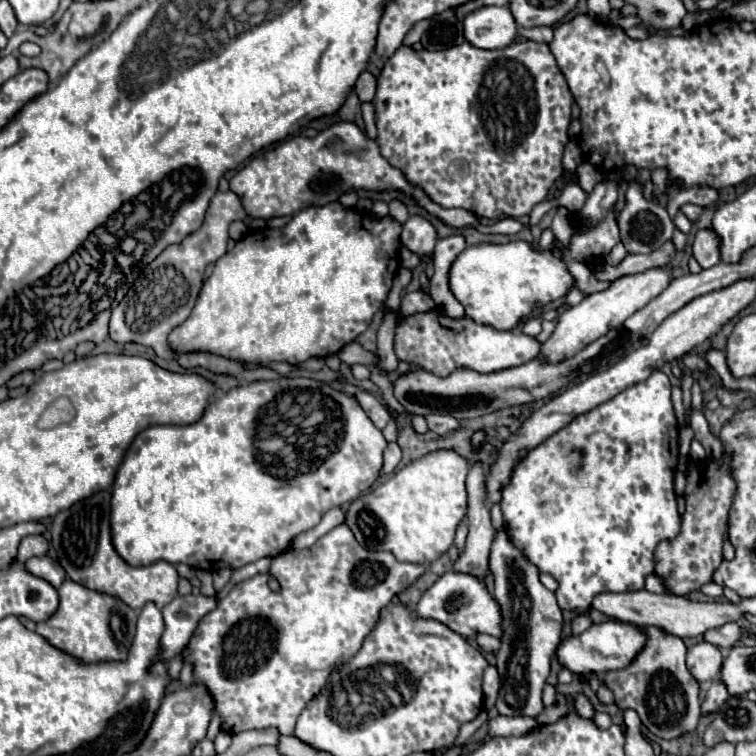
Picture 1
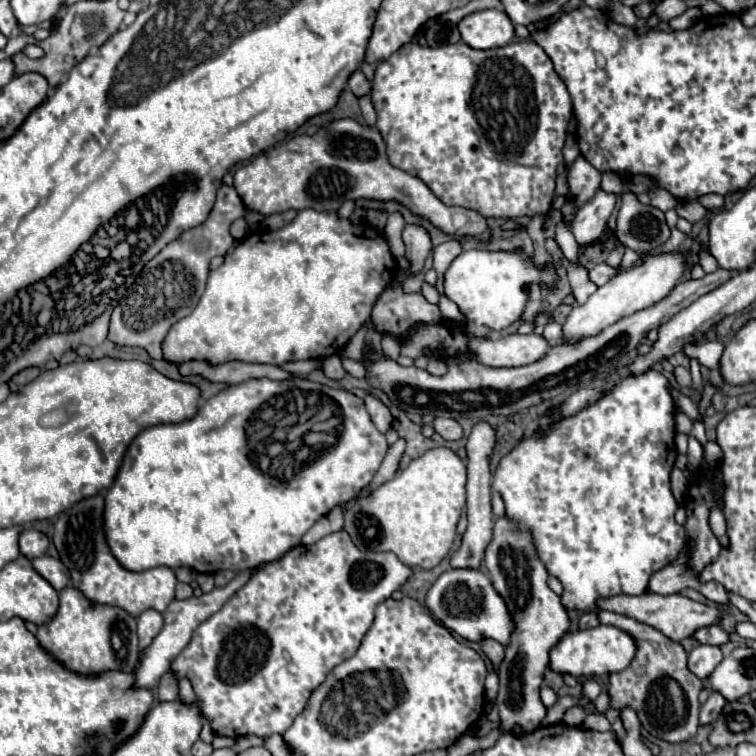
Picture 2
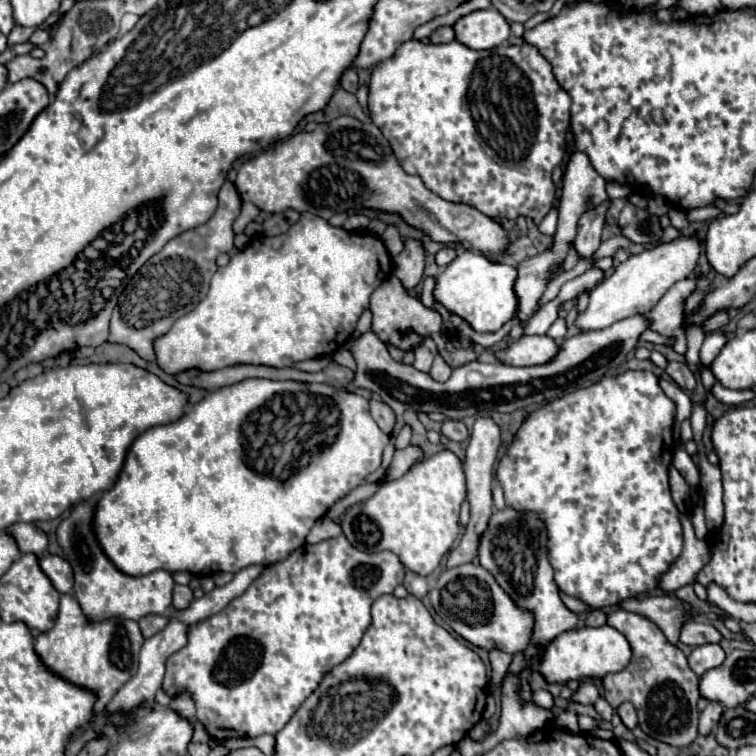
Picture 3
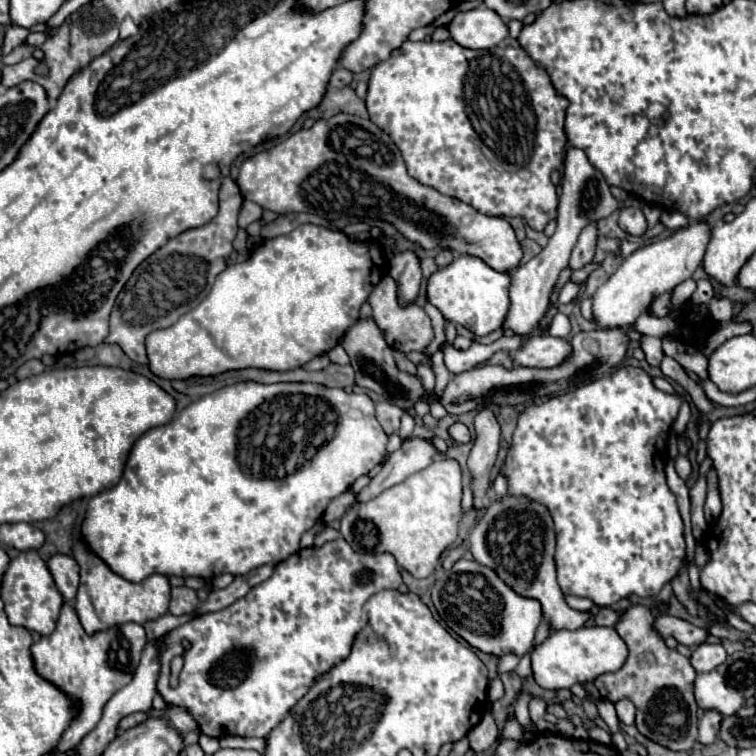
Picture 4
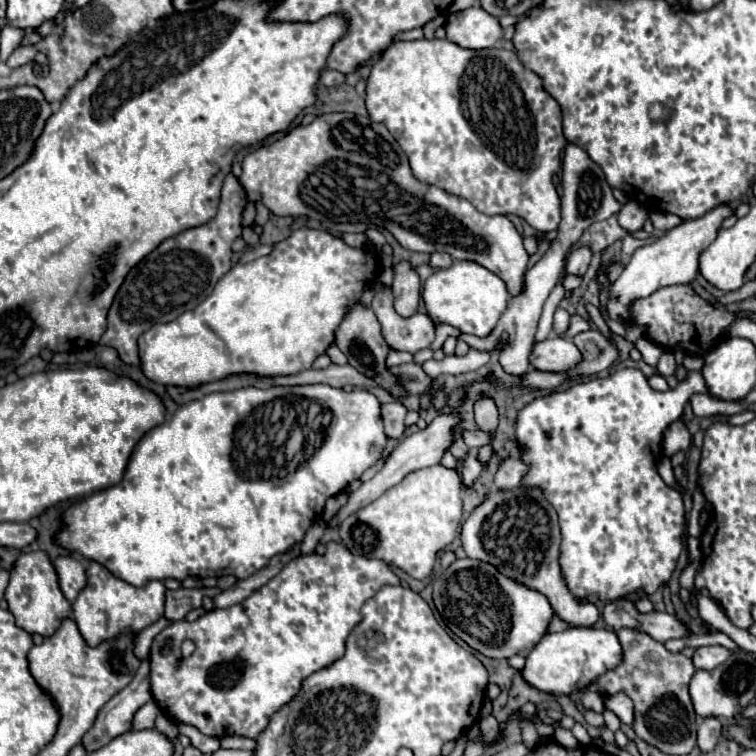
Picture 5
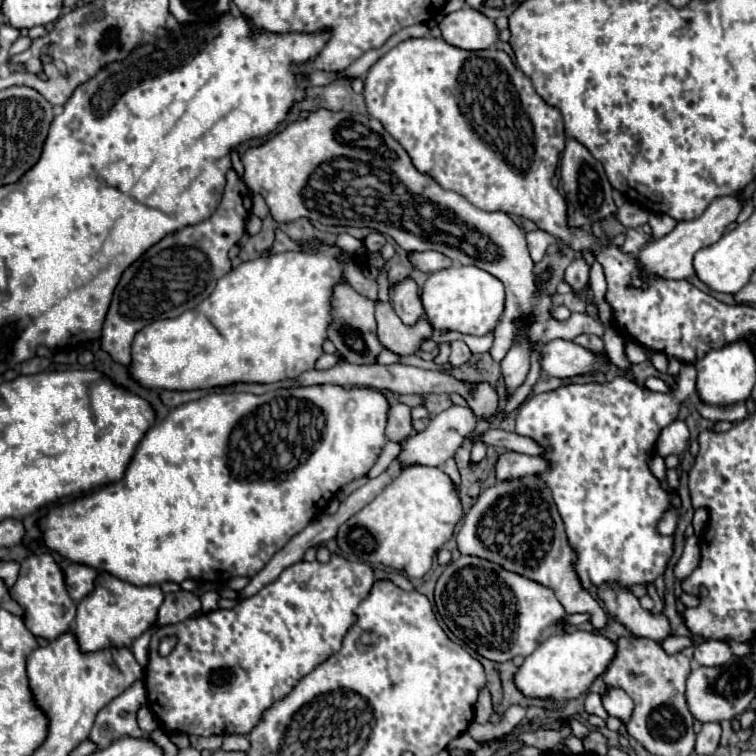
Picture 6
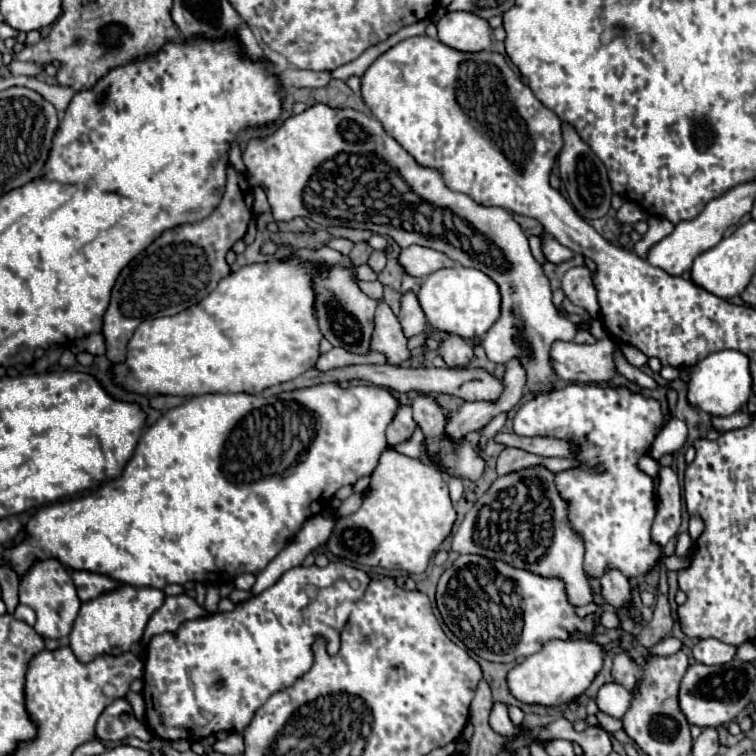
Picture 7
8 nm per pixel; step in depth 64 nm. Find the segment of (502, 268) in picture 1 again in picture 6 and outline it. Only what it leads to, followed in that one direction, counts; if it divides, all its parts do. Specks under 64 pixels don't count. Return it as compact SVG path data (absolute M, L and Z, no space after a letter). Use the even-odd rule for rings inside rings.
M452 264L450 268L438 270L428 276L422 288L422 306L432 328L484 336L494 330L494 324L498 324L504 312L504 286L498 278L480 268Z

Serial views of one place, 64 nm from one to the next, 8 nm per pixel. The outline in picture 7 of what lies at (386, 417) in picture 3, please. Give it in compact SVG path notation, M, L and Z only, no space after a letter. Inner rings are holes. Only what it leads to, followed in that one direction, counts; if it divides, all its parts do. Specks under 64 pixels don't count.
M400 406L394 420L390 422L390 426L386 428L386 440L388 440L388 446L396 446L400 442L406 442L412 432L416 430L416 422L412 418L412 406Z

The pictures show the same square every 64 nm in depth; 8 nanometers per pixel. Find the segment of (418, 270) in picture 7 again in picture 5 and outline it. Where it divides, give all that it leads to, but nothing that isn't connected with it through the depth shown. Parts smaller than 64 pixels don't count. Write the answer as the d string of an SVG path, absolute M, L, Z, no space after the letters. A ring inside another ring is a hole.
M434 252L434 254L430 254L430 260L428 260L428 264L432 264L434 268L448 268L448 266L452 266L452 258L450 256L446 256L444 252Z

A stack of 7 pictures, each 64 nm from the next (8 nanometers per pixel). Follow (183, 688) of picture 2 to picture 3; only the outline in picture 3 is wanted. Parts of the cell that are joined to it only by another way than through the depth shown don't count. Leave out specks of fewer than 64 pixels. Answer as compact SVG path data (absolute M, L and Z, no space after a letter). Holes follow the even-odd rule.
M186 694L178 696L176 700L170 702L168 708L170 708L172 712L176 712L180 718L184 718L184 720L188 720L188 722L194 722L194 702L190 700L190 696L186 696Z

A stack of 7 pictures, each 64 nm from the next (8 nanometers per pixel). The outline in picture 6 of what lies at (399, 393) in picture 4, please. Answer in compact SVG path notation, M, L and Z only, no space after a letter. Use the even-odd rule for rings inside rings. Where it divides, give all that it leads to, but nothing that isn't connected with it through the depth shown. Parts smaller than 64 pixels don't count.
M336 282L330 304L332 304L332 310L330 310L332 322L326 328L328 340L334 342L336 350L342 352L346 362L374 364L376 354L382 350L382 346L378 344L378 338L376 338L376 320L374 320L376 302L358 294L348 282Z

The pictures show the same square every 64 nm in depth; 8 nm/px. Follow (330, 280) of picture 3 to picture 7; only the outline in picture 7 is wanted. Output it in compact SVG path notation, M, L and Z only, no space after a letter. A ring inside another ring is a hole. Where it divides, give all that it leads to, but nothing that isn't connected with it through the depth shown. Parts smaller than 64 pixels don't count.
M296 256L284 262L274 260L266 264L250 264L222 278L216 290L202 302L194 304L194 308L182 310L174 316L144 320L128 342L126 360L122 364L112 364L110 368L114 382L140 394L202 396L208 392L260 394L270 386L294 380L312 368L320 356L318 342L322 340L322 334L312 308L312 272L312 264Z

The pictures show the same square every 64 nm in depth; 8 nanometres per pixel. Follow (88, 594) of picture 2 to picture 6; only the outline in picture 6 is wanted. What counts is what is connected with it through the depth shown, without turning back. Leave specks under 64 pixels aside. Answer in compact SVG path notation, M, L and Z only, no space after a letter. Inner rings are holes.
M100 572L94 592L86 596L86 600L78 602L78 612L72 624L80 652L86 654L104 648L130 648L132 642L154 624L162 600L164 594L160 586L134 586L110 576L108 572Z

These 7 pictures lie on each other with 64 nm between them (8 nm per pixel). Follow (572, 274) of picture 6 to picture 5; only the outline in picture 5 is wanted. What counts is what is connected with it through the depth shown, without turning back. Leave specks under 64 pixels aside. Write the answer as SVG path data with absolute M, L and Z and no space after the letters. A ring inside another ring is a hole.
M578 248L576 252L570 254L568 262L566 262L566 274L574 274L574 276L584 276L588 270L588 264L592 260L592 254L588 248Z

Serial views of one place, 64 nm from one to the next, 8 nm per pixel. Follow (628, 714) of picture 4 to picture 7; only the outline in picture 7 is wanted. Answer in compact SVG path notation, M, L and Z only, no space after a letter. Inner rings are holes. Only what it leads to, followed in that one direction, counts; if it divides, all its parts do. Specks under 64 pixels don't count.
M618 682L602 684L598 690L598 696L596 696L598 708L614 718L622 718L626 714L626 710L630 708L630 702L632 702L630 692Z

